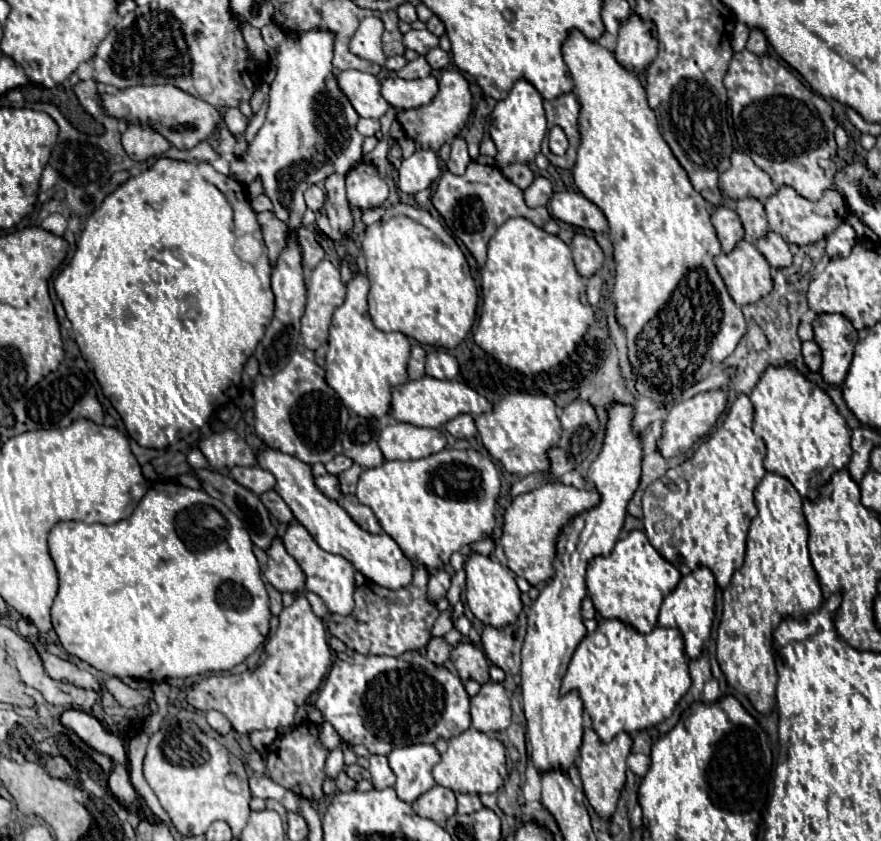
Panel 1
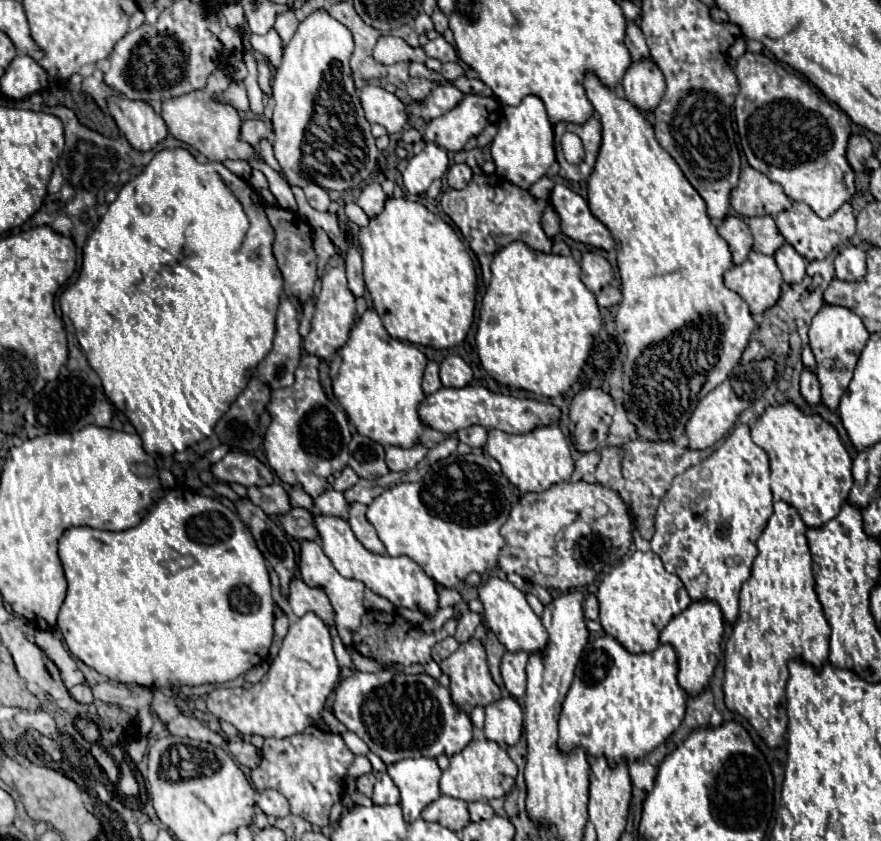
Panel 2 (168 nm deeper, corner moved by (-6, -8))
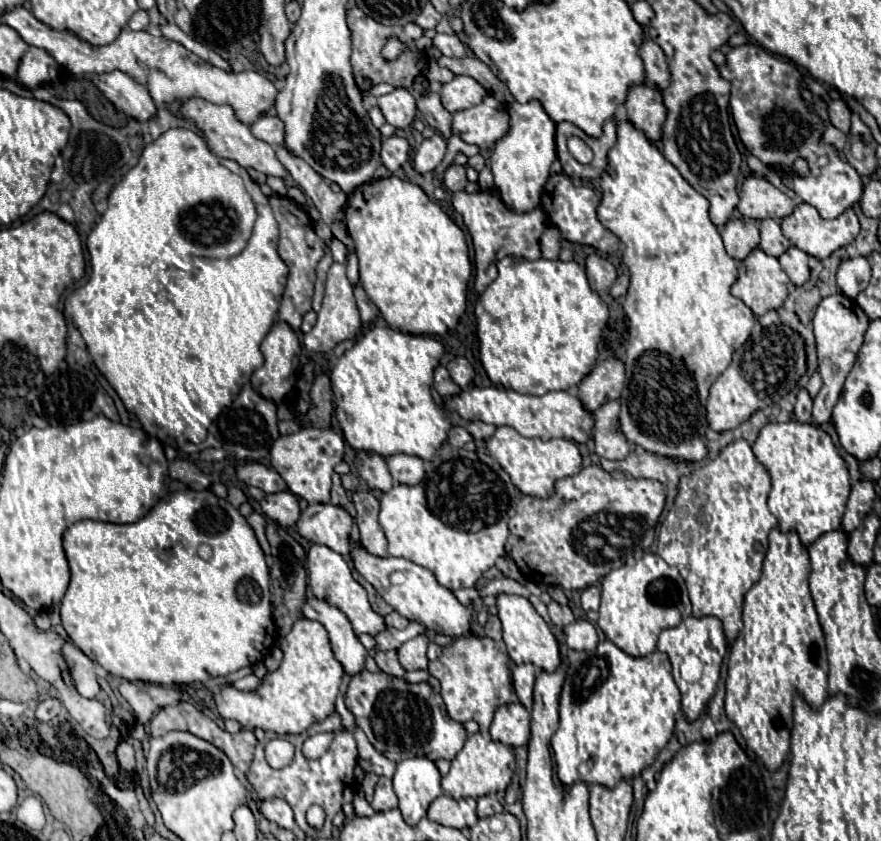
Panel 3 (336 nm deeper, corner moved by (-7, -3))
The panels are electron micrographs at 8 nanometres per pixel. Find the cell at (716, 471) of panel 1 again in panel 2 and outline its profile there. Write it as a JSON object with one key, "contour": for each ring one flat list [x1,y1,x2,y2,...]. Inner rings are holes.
{"contour":[[738,426,716,452,712,452,698,466,688,468,682,476,674,478,670,490,660,500,656,512,656,532,650,548,662,558,664,568,682,580,692,600,716,602,724,618,734,624,738,618,738,594,742,584,750,578,752,562,758,554,756,540,774,512,772,504,768,456,752,442,750,428]]}

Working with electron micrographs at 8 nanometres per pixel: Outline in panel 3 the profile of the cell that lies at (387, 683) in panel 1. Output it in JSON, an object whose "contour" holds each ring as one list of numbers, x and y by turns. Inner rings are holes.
{"contour":[[367,669,355,673,345,693,345,705,353,713,355,723,365,731,371,745,381,753,397,755,425,755,431,761,451,761,465,745,467,731,447,715,441,695,429,683,409,683,401,677,383,671,371,673]]}

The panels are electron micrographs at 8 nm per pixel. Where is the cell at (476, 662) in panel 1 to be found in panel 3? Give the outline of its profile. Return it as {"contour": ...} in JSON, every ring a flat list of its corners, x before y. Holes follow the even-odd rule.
{"contour":[[465,635,455,643,445,645,439,659,429,661,429,673,441,683,441,697,447,705,447,713,459,723,475,719,485,735,495,709,513,701,513,685,507,663,509,655,503,641,497,643,489,637]]}

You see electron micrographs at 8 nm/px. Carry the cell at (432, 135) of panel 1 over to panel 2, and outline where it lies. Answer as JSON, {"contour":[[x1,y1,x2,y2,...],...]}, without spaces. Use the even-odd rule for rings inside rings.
{"contour":[[468,94,456,108,442,114,440,118,428,120,424,138,438,146,460,152,472,136,480,136,500,112,500,104,492,96]]}

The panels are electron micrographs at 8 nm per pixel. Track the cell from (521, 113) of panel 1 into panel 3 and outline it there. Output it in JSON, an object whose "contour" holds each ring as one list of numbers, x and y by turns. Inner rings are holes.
{"contour":[[539,101,513,103,509,107,509,131,501,137,491,151,491,171,501,199,515,211,531,211,539,205,543,185,549,177,549,167,557,159,555,153,555,123,545,113]]}

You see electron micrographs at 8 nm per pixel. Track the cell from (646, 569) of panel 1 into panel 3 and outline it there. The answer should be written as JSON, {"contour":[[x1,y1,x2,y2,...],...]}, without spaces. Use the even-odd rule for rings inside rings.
{"contour":[[645,553,635,565,623,565,603,577,597,625,609,641,633,657,653,653,659,633,679,625,689,615,691,601,683,577,677,567,667,565,657,553]]}

